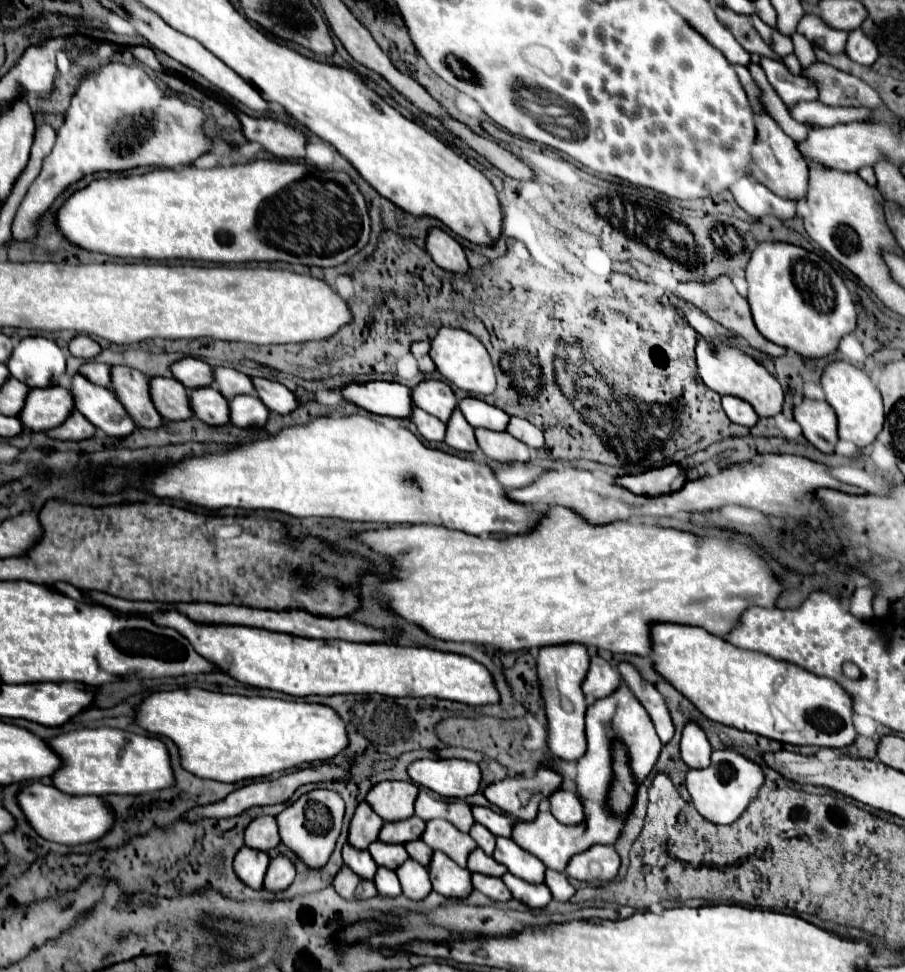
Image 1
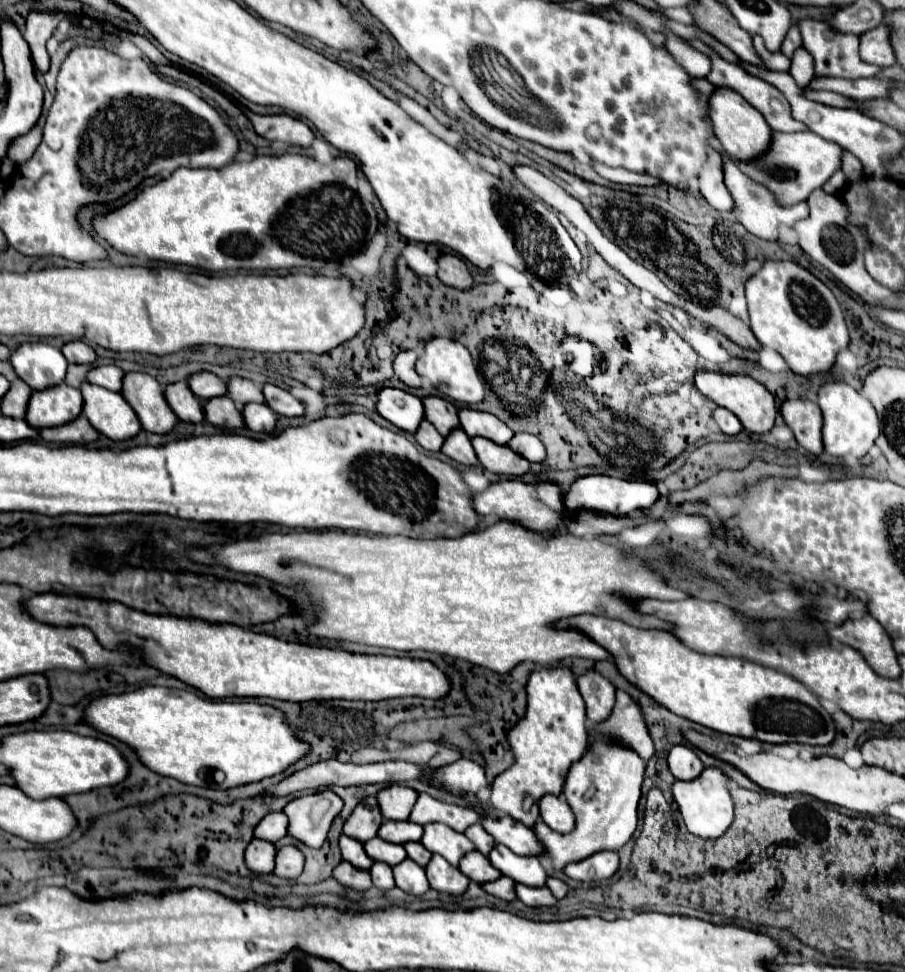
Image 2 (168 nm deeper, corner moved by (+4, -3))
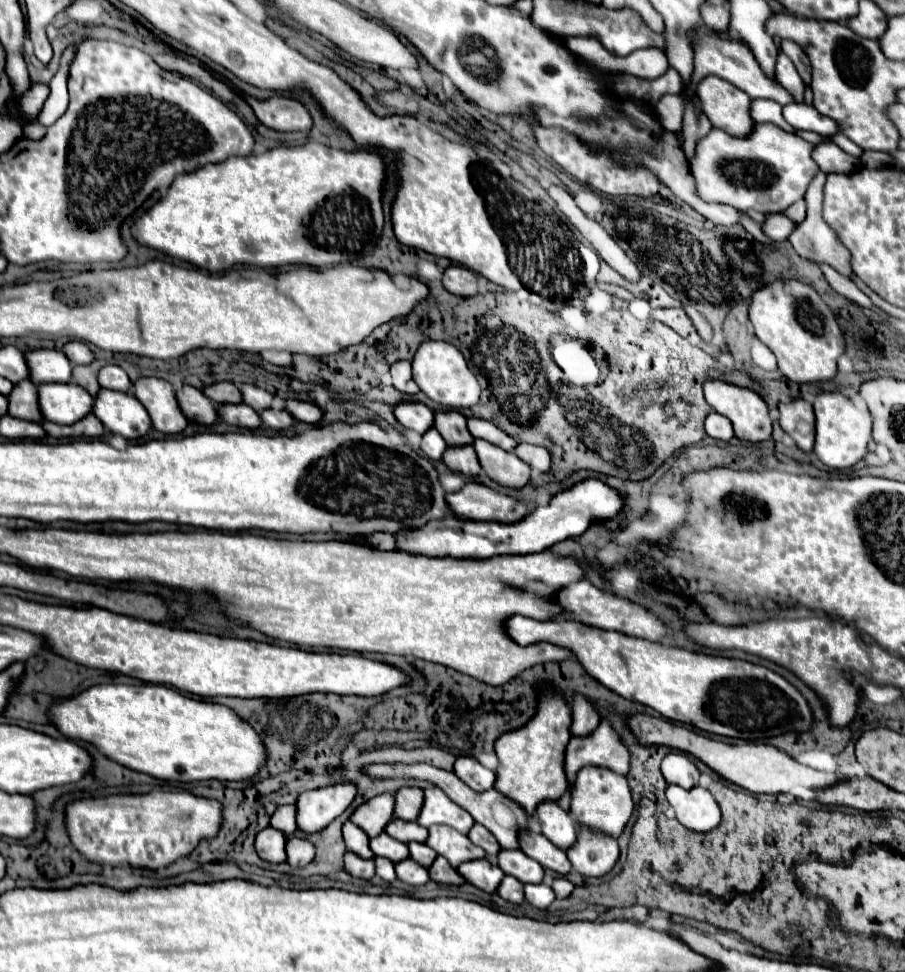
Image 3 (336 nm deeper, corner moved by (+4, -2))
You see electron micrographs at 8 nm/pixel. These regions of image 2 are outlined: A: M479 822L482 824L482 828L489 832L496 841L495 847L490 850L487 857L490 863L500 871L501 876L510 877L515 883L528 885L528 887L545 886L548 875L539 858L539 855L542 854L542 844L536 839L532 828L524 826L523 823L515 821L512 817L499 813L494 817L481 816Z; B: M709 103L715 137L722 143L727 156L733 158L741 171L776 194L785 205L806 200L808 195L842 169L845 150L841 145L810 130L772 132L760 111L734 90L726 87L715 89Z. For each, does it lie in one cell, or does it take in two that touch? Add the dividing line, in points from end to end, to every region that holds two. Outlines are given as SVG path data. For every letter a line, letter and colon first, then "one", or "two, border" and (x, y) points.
A: two, border (496, 844), (504, 844), (521, 855), (534, 855), (538, 857)
B: two, border (773, 132), (772, 140), (764, 154), (745, 163), (734, 160)

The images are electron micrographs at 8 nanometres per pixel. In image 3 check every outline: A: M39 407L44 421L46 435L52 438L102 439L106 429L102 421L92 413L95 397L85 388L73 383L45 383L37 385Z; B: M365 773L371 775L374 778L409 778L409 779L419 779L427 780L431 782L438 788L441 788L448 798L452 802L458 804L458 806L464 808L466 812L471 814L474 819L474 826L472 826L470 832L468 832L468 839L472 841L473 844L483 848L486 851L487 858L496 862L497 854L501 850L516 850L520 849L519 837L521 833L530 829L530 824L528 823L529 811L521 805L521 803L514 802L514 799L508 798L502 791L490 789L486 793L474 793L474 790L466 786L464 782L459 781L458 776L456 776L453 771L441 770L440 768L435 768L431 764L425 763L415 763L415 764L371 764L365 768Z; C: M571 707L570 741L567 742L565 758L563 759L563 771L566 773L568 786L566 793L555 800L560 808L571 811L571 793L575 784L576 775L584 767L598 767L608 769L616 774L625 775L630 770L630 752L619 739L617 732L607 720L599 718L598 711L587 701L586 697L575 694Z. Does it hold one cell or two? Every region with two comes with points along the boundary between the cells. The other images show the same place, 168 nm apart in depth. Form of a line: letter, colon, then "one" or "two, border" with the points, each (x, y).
A: two, border (91, 412), (70, 424), (44, 421)
B: two, border (475, 823), (483, 825), (501, 848)
C: two, border (601, 720), (588, 735), (573, 737)

